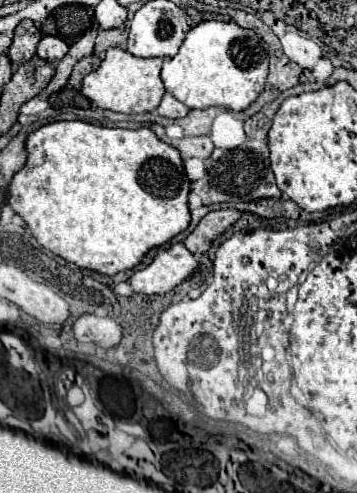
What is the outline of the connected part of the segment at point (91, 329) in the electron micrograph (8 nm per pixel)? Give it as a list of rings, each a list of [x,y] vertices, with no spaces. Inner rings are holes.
[[[82,314],[72,324],[74,338],[78,342],[94,342],[102,348],[112,348],[122,340],[122,328],[114,318],[100,318],[94,314]]]

